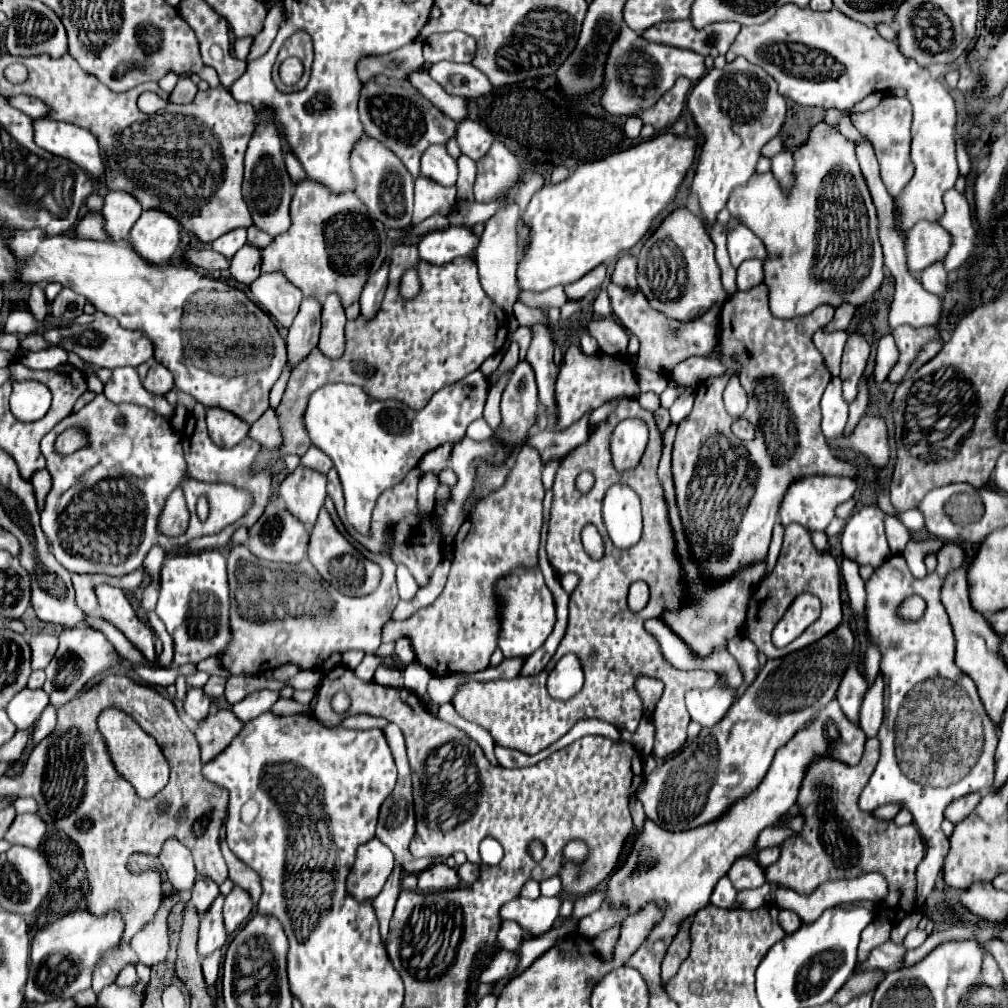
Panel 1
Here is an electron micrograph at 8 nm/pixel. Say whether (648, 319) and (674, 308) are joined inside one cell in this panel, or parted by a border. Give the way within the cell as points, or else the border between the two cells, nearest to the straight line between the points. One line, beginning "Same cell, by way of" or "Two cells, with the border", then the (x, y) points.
Two cells, with the border (642, 292), (648, 303), (652, 306), (652, 309), (662, 312), (667, 318), (687, 323), (701, 316)

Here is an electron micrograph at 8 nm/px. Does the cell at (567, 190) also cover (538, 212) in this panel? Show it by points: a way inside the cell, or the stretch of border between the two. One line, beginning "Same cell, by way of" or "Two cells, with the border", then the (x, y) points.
Same cell, by way of (556, 203)

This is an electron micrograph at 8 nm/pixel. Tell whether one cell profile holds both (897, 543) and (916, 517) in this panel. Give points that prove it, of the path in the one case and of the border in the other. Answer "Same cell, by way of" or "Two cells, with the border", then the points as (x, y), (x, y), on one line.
Two cells, with the border (897, 518), (897, 520), (901, 522), (901, 524), (903, 524), (903, 526), (905, 526), (907, 530), (910, 530), (910, 533), (914, 535)

